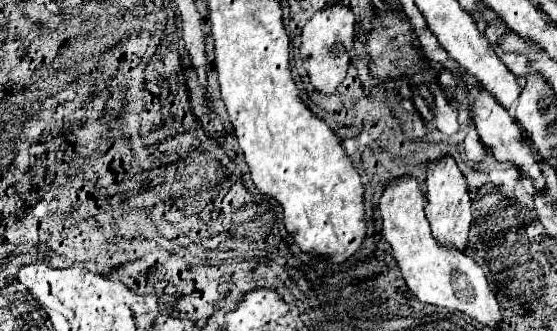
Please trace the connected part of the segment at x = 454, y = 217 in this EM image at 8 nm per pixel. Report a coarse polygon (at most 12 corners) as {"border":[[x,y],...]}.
{"border":[[454,157],[426,163],[426,217],[440,243],[464,251],[468,185]]}

